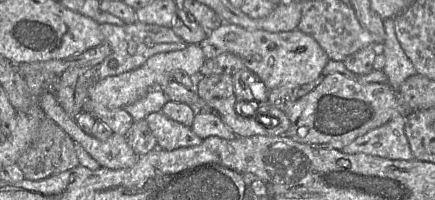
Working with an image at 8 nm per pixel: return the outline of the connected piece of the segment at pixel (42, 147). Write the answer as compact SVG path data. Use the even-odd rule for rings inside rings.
M44 115L31 144L17 161L24 179L38 181L79 166L75 146L74 140Z

